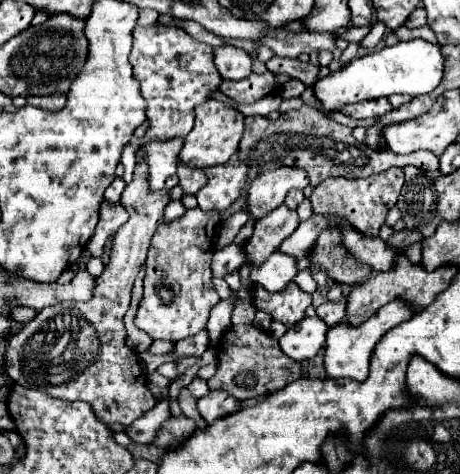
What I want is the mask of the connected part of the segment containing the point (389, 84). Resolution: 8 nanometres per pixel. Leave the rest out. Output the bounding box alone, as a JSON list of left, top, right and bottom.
[313,40,443,112]

